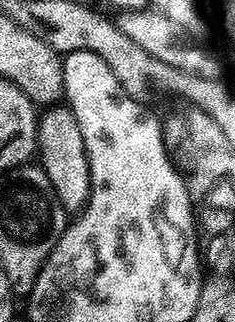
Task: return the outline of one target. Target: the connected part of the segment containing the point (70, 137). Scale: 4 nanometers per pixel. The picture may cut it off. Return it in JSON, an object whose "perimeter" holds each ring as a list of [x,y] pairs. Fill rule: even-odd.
{"perimeter":[[[52,105],[48,111],[39,116],[36,124],[36,141],[38,144],[38,165],[46,173],[53,193],[64,207],[65,212],[79,213],[88,203],[92,192],[90,177],[90,161],[86,157],[86,149],[82,141],[82,129],[78,129],[78,121],[72,108],[67,105]]]}

